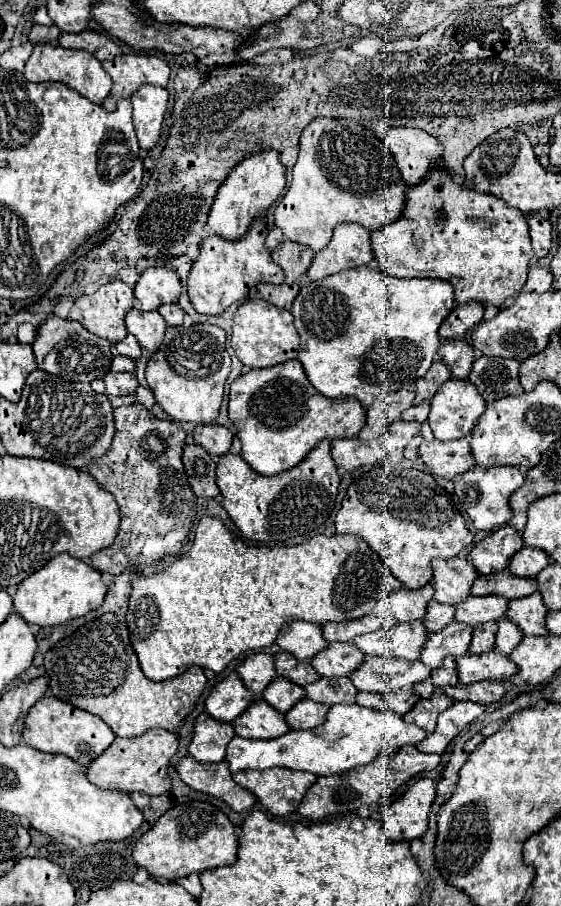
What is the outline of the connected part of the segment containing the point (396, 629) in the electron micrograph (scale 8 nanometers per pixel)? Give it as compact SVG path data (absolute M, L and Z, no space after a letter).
M395 622L391 628L357 636L353 644L367 656L393 656L415 662L421 656L427 636L429 632L423 622Z

